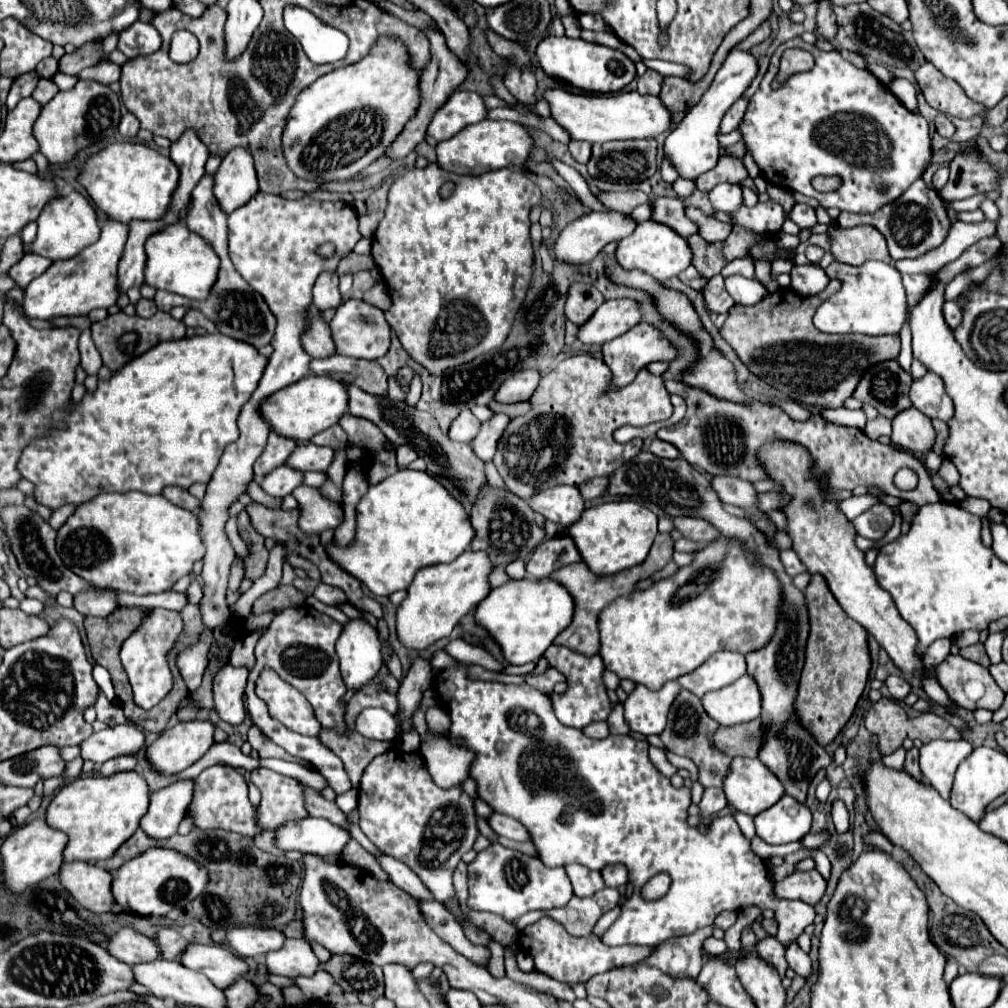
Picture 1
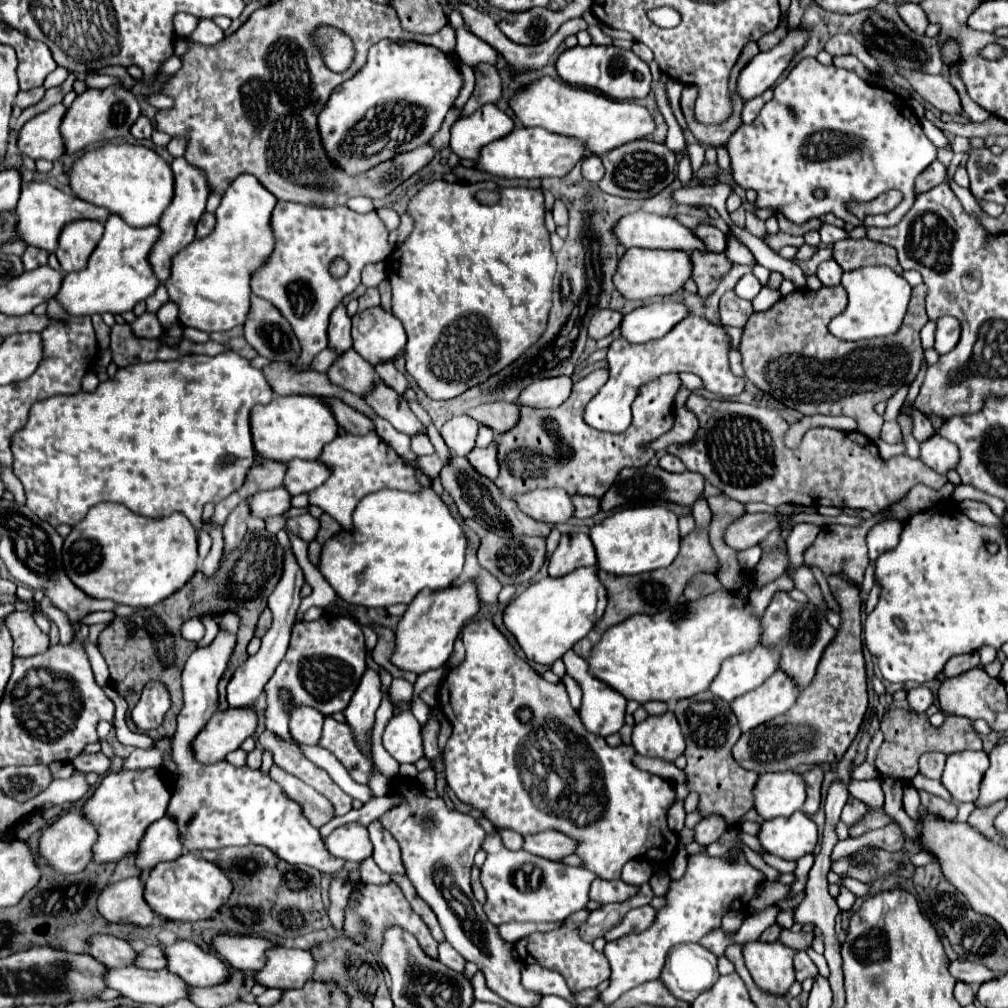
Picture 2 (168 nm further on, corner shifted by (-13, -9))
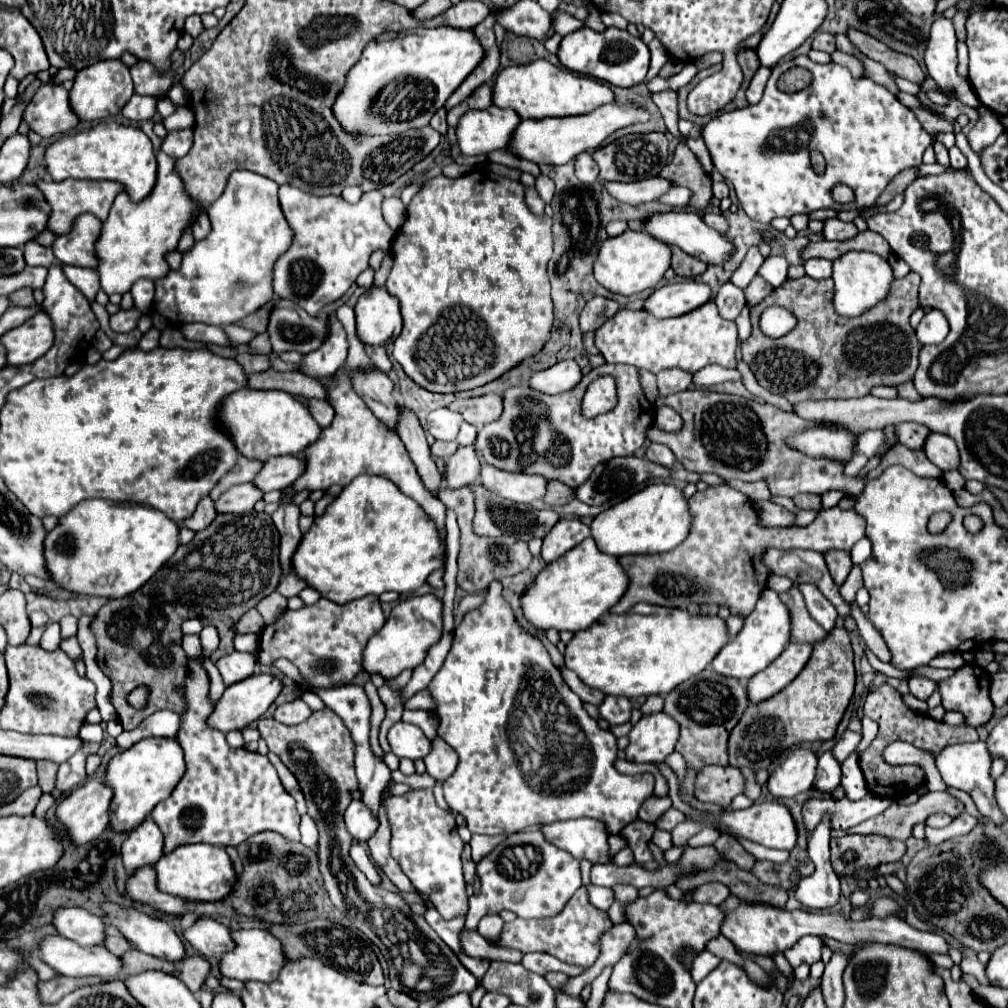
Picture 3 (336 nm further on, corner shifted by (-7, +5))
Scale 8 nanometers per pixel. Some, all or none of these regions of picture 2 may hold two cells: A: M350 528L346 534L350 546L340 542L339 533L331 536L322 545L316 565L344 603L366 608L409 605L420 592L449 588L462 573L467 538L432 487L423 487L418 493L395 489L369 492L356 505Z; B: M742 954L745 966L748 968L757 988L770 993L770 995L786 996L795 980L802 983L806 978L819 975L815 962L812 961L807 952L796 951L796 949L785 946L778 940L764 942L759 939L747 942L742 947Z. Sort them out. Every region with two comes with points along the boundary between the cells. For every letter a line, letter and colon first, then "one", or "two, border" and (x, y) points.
A: one
B: two, border (797, 951), (793, 957), (794, 976), (796, 979)

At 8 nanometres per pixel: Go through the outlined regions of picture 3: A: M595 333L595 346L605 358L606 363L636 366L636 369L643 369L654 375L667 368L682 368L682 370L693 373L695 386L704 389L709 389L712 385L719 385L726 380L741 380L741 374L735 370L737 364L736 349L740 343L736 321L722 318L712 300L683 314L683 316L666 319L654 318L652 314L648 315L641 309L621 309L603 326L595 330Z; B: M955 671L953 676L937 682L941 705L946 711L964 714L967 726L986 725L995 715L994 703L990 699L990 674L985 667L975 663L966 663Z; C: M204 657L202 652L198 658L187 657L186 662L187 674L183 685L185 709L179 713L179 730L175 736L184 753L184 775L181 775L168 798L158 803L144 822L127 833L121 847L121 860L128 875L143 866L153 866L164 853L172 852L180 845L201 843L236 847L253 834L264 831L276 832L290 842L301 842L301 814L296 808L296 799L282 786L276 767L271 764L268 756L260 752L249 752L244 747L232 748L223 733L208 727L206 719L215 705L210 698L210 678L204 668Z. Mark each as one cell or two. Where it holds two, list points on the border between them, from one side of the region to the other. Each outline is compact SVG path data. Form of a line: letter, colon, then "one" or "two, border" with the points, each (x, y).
A: two, border (734, 369), (711, 363), (692, 372)
B: one
C: two, border (149, 817), (153, 819), (163, 833), (162, 850), (164, 852)

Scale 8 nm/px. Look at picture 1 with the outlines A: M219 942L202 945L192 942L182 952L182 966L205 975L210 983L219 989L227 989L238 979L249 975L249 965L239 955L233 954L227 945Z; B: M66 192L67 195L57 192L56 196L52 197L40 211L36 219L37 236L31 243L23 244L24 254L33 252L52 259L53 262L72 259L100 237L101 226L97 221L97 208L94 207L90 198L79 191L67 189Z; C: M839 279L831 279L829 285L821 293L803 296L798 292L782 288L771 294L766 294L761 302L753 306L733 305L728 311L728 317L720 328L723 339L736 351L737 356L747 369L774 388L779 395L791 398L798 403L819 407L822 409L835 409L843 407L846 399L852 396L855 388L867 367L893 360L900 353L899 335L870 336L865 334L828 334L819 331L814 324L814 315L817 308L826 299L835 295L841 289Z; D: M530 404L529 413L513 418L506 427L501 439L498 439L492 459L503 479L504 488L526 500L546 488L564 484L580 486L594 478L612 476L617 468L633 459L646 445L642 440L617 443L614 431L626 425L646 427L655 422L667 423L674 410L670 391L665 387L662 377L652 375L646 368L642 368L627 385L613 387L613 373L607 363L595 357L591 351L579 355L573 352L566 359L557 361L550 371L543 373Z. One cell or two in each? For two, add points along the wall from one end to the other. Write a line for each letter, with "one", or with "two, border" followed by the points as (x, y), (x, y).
A: one
B: one
C: one
D: one

